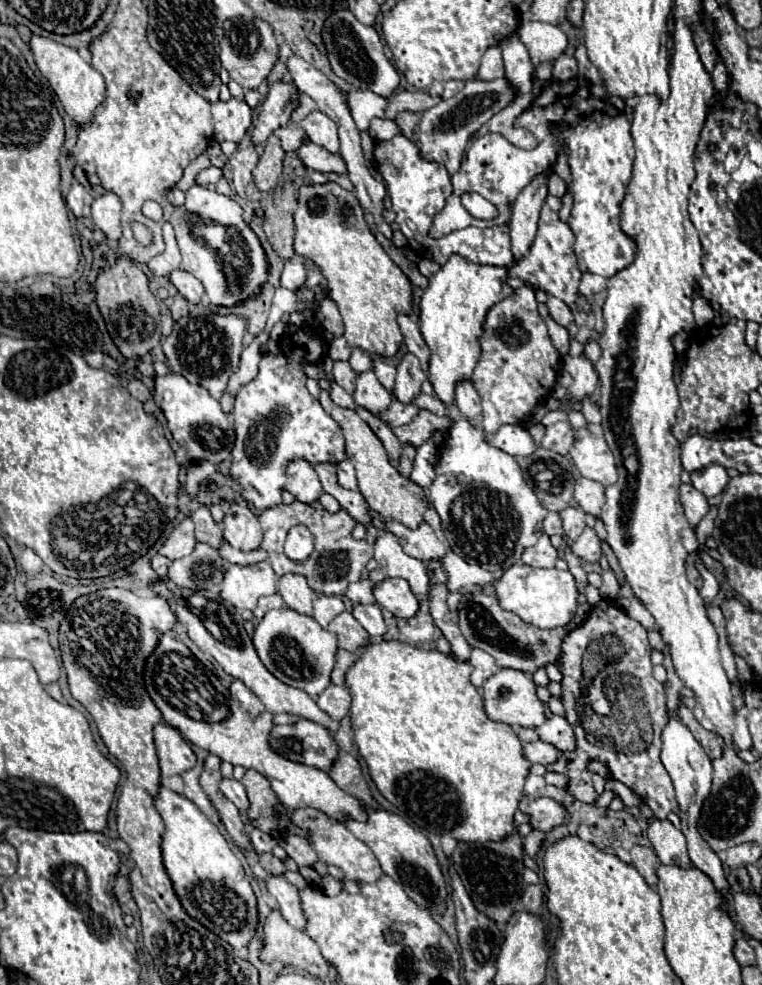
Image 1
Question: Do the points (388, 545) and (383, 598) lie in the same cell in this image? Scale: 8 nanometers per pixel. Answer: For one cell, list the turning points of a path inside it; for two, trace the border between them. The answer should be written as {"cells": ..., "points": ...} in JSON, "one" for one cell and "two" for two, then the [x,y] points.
{"cells":"two","points":[[386,578],[406,579],[409,582],[409,585],[411,586],[411,591],[413,591],[413,593],[415,593],[415,595],[418,595],[419,597]]}

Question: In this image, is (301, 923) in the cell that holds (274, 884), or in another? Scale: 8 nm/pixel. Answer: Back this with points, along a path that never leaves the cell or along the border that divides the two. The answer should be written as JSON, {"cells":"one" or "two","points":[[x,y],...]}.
{"cells":"one","points":[[296,901]]}

